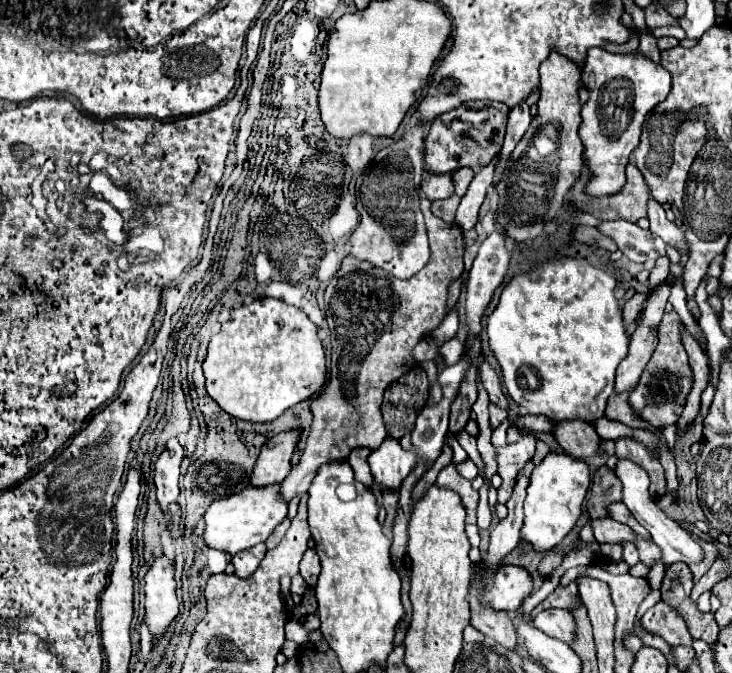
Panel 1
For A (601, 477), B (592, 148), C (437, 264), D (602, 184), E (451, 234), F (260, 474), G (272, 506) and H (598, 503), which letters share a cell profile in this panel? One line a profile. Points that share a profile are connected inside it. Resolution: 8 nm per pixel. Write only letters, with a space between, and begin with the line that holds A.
A H
B D
C E
F
G

